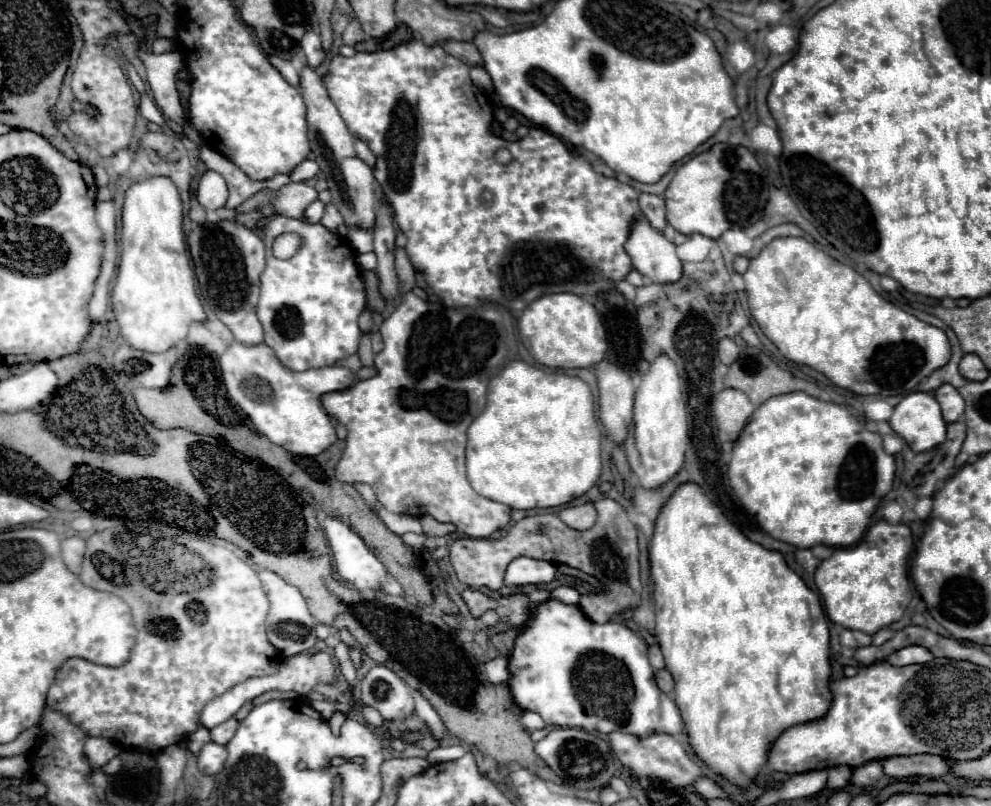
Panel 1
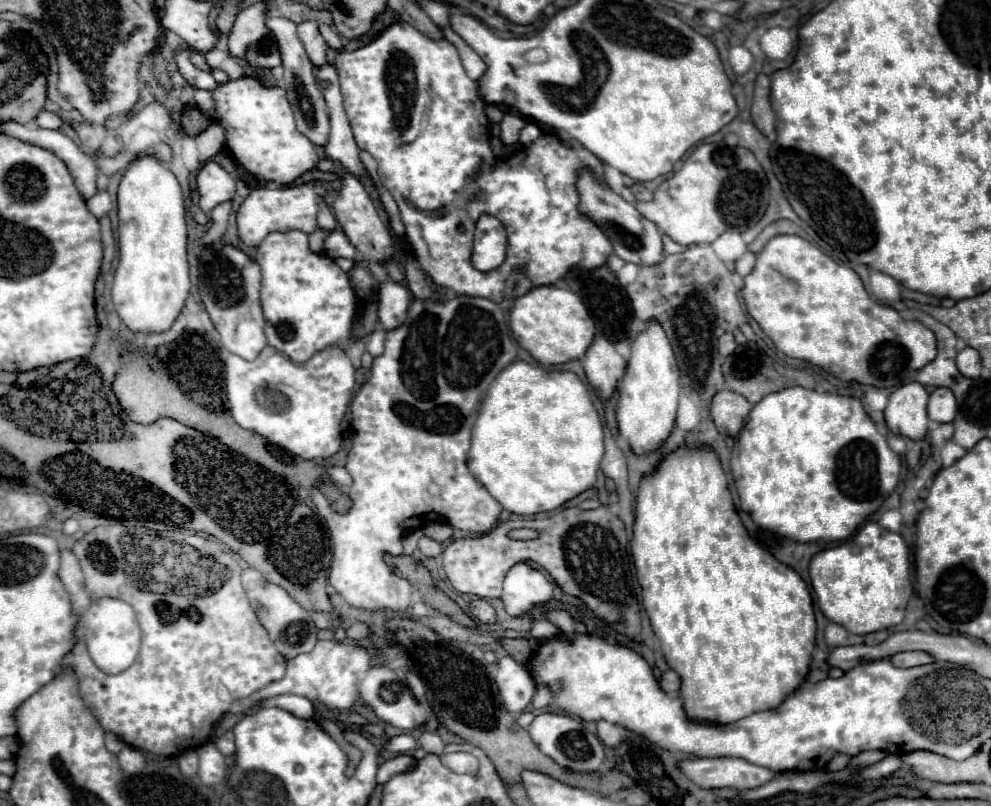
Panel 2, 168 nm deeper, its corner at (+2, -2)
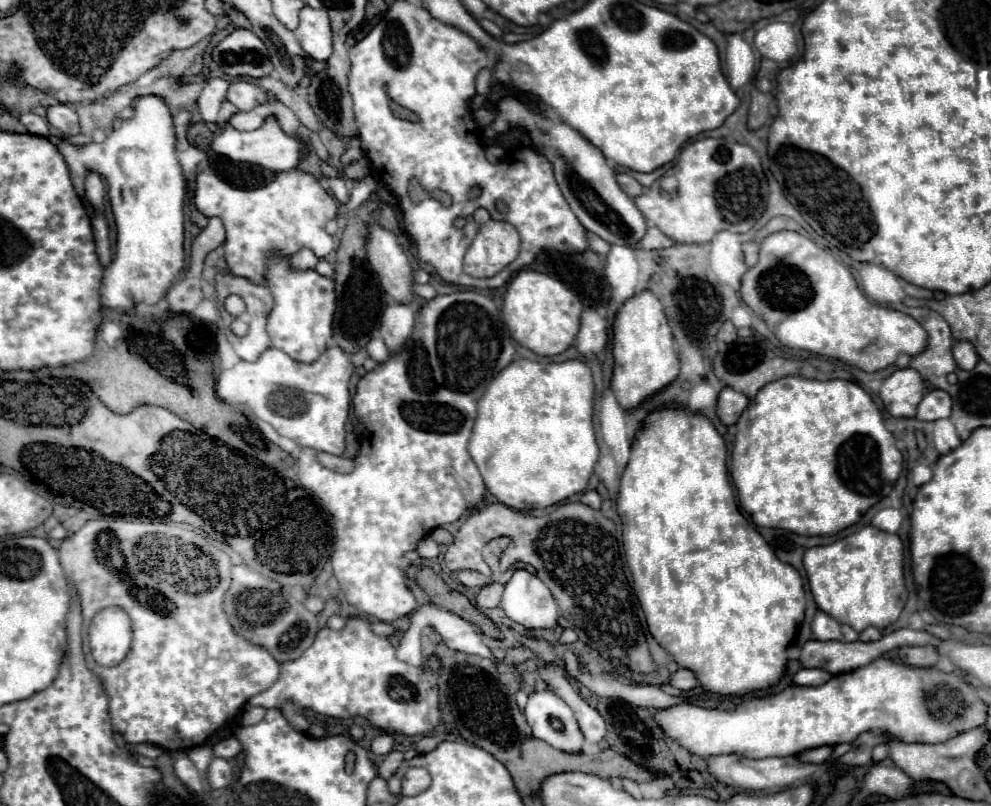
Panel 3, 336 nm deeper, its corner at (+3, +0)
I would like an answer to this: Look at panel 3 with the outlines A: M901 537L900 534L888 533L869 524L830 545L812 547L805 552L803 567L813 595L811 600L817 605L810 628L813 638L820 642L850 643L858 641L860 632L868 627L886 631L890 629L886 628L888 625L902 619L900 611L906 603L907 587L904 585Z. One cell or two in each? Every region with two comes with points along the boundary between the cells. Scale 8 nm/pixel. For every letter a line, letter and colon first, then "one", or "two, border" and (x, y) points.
A: two, border (817, 608), (819, 607), (824, 610), (839, 622), (848, 624), (858, 634)

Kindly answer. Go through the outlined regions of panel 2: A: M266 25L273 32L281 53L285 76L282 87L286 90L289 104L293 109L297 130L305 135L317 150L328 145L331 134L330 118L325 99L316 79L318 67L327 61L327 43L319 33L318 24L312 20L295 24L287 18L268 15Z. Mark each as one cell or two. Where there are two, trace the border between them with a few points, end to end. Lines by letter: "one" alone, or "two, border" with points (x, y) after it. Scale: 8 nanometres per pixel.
A: two, border (297, 24), (296, 35), (308, 59), (317, 68)

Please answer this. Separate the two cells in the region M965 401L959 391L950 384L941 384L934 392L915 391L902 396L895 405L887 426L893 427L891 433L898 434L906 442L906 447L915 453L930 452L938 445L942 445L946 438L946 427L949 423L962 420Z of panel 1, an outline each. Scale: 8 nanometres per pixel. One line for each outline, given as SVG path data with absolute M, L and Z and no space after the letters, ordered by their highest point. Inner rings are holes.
M941 384L933 394L939 403L943 420L947 424L963 419L966 404L955 387L952 387L950 384Z
M915 391L902 396L886 425L891 425L891 433L903 438L906 447L915 453L930 452L942 445L946 438L947 422L930 391Z

